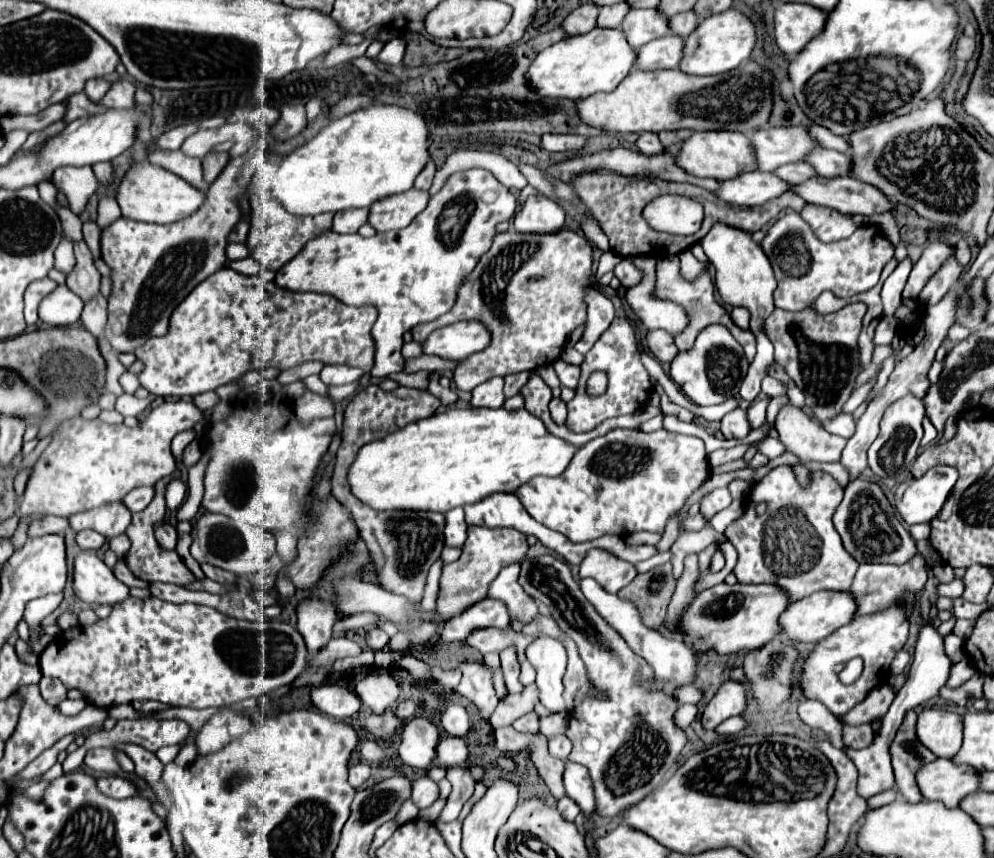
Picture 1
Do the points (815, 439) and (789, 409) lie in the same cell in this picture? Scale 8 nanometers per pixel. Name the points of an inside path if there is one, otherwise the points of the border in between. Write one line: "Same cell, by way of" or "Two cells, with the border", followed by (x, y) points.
Same cell, by way of (800, 429)

